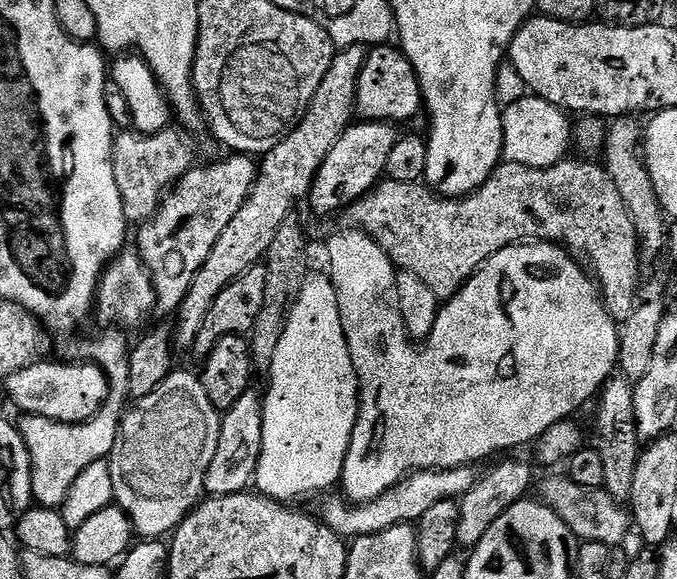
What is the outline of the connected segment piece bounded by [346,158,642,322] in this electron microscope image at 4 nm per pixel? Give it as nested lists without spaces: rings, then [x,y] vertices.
[[[565,158],[549,168],[531,168],[502,162],[478,191],[459,198],[439,196],[423,183],[407,184],[385,179],[347,209],[346,216],[392,259],[399,271],[422,278],[441,302],[459,294],[464,283],[491,256],[498,254],[498,250],[535,240],[562,242],[577,260],[587,265],[594,273],[605,310],[617,322],[630,318],[642,283],[640,240],[636,237],[634,222],[622,202],[622,194],[618,194],[618,186],[614,186],[610,174],[599,163],[587,164],[584,160]]]

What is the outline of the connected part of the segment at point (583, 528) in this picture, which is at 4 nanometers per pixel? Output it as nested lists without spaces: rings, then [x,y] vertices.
[[[567,475],[552,476],[549,480],[539,481],[539,499],[566,522],[569,533],[573,537],[577,536],[580,542],[602,542],[609,546],[623,545],[630,532],[630,516],[627,511],[620,509],[621,501],[605,492],[603,488],[587,488],[578,486],[578,482],[569,480]]]

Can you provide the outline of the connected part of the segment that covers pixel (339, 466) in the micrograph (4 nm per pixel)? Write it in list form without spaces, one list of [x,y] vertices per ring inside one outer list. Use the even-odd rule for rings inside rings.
[[[323,275],[305,276],[300,293],[288,309],[288,321],[280,339],[280,348],[274,350],[268,396],[266,392],[263,397],[262,454],[256,467],[254,484],[259,495],[281,502],[296,502],[292,500],[299,496],[312,496],[315,492],[324,494],[340,484],[346,454],[350,450],[350,438],[360,413],[360,387],[354,362],[350,358],[346,334],[342,330],[342,318],[338,314],[338,296],[331,275]]]

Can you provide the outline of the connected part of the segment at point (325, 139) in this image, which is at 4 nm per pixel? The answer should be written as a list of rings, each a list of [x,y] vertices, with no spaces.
[[[362,44],[339,49],[330,62],[330,70],[326,70],[326,78],[322,78],[322,86],[314,90],[314,98],[306,114],[296,123],[296,129],[282,138],[278,146],[263,153],[256,169],[256,181],[246,202],[242,202],[238,214],[230,218],[230,226],[226,226],[218,242],[214,242],[210,258],[206,258],[194,274],[194,282],[190,282],[190,290],[186,290],[186,298],[182,298],[175,313],[174,344],[177,349],[191,349],[194,338],[198,338],[198,330],[202,330],[202,322],[206,322],[206,314],[210,314],[210,306],[214,306],[214,298],[218,298],[218,294],[222,294],[234,278],[263,261],[286,214],[297,207],[296,200],[303,201],[312,191],[318,170],[322,162],[326,162],[326,154],[334,150],[334,142],[338,142],[338,138],[342,138],[344,131],[353,123],[358,78],[368,53],[369,49]]]

